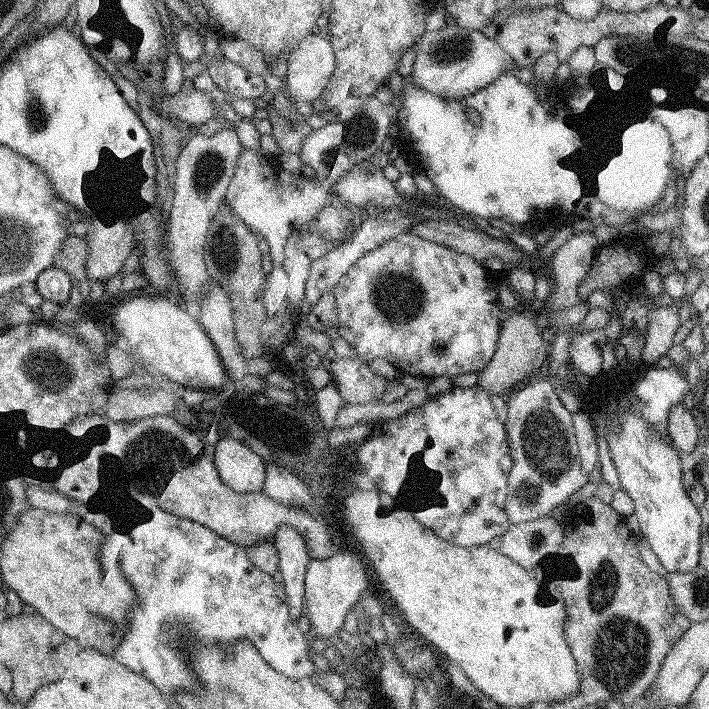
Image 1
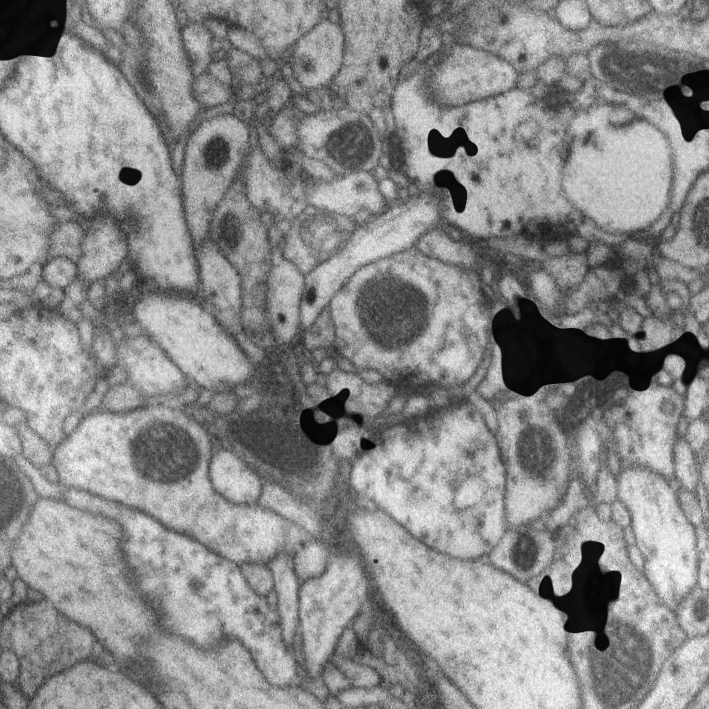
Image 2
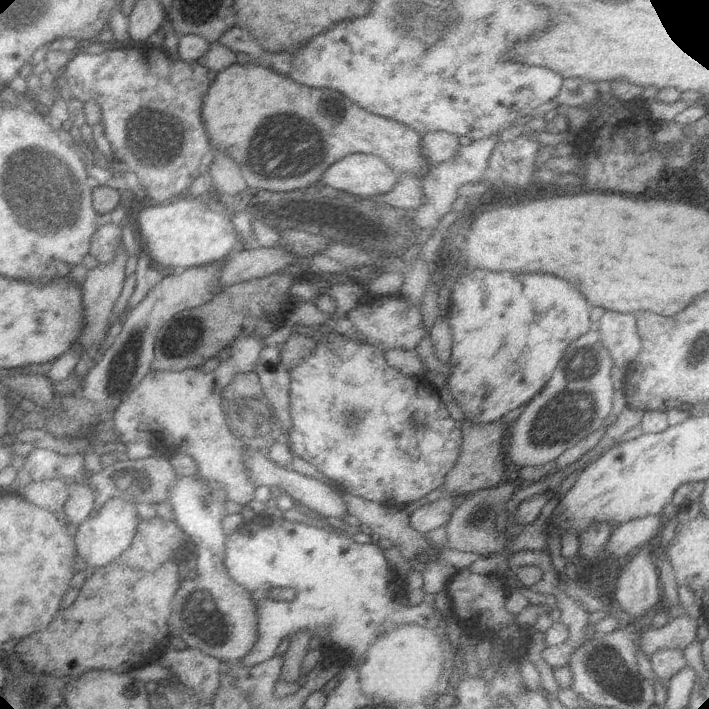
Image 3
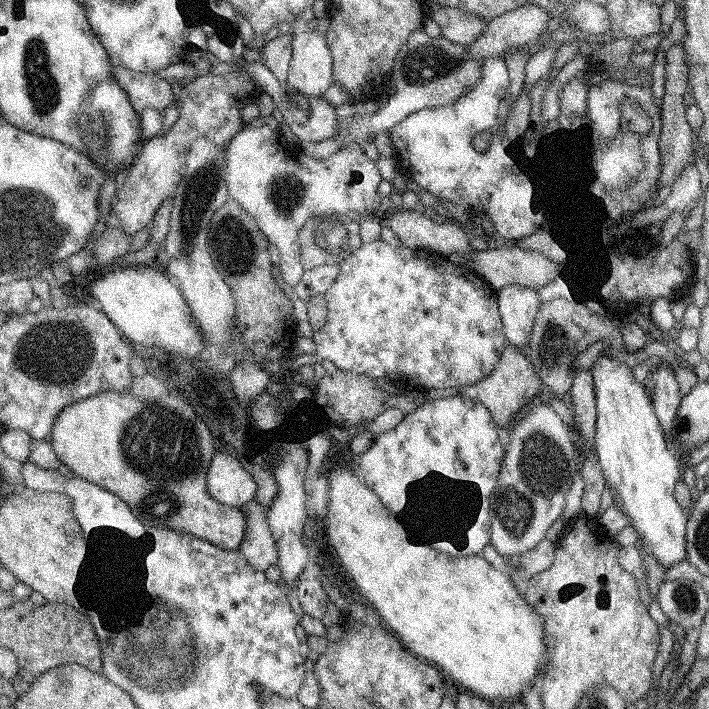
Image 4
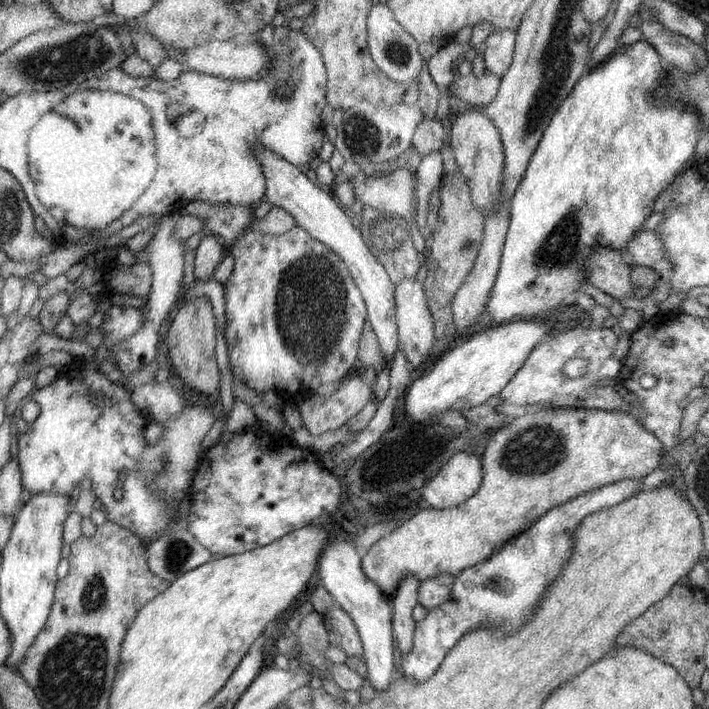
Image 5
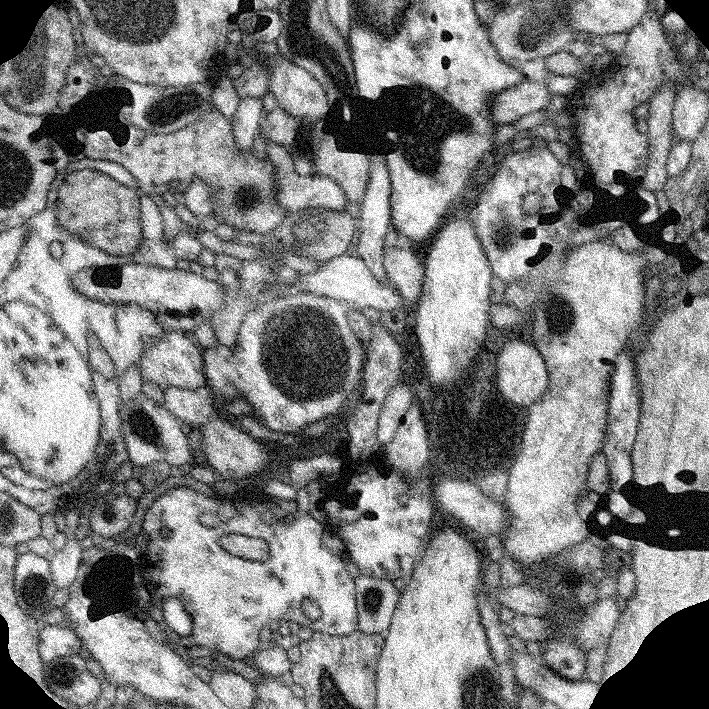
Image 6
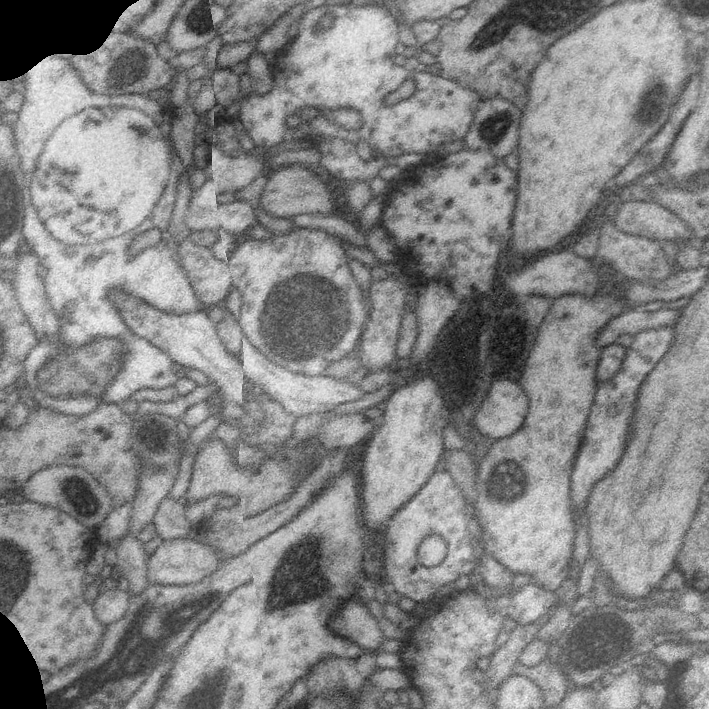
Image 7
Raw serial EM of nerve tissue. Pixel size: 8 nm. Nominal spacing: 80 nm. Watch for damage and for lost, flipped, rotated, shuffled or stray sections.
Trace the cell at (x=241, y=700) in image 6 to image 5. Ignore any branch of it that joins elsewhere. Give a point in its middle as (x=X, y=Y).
(x=9, y=490)

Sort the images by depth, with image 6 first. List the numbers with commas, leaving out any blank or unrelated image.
6, 7, 5, 2, 1, 3, 4

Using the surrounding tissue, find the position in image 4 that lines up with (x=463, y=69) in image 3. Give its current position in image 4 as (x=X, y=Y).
(x=224, y=636)

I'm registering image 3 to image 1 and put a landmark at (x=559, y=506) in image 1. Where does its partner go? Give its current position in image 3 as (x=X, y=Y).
(x=611, y=379)

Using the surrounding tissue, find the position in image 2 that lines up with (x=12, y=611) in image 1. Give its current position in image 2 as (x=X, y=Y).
(x=18, y=598)

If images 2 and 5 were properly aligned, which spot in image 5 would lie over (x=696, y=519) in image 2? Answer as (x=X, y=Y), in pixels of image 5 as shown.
(x=0, y=534)

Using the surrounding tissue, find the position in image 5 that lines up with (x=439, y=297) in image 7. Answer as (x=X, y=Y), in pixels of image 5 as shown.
(x=325, y=466)

